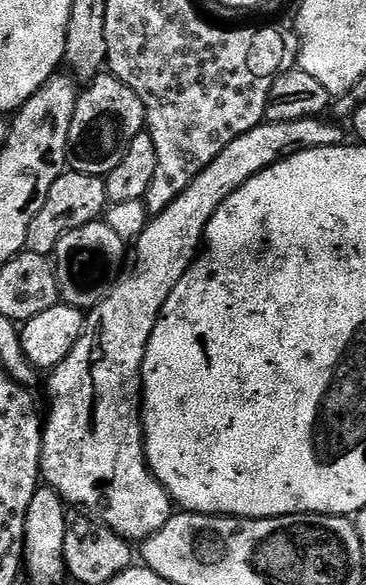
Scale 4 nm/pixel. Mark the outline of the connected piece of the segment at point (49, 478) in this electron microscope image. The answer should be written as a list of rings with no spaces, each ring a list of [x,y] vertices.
[[[302,118],[298,122],[267,122],[254,126],[254,130],[246,130],[242,138],[234,138],[166,210],[155,213],[149,219],[146,230],[134,241],[136,253],[131,253],[130,267],[126,275],[106,299],[87,313],[84,322],[84,333],[78,338],[74,350],[57,368],[51,369],[48,380],[48,396],[52,399],[52,409],[42,424],[42,458],[40,459],[40,475],[47,487],[55,490],[65,505],[76,507],[76,510],[92,510],[95,519],[114,530],[124,540],[143,542],[148,540],[174,514],[174,501],[158,478],[148,466],[144,457],[144,421],[142,419],[142,377],[144,375],[144,355],[150,342],[150,334],[154,334],[154,326],[160,317],[162,306],[166,306],[166,298],[182,282],[202,248],[204,231],[214,218],[218,206],[234,194],[250,178],[257,176],[262,170],[274,166],[279,160],[315,148],[339,148],[345,143],[344,132],[328,118]]]

